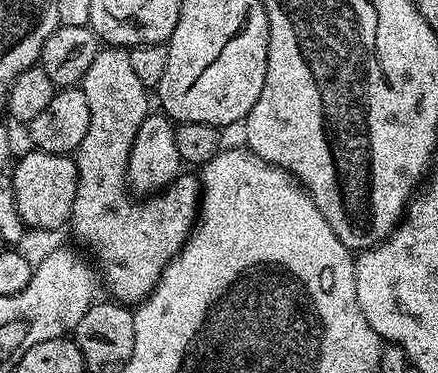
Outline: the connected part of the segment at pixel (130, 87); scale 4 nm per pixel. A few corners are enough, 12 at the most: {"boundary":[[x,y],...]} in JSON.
{"boundary":[[98,48],[79,82],[71,229],[121,303],[139,303],[199,216],[182,176],[129,201],[150,116],[129,49]]}

